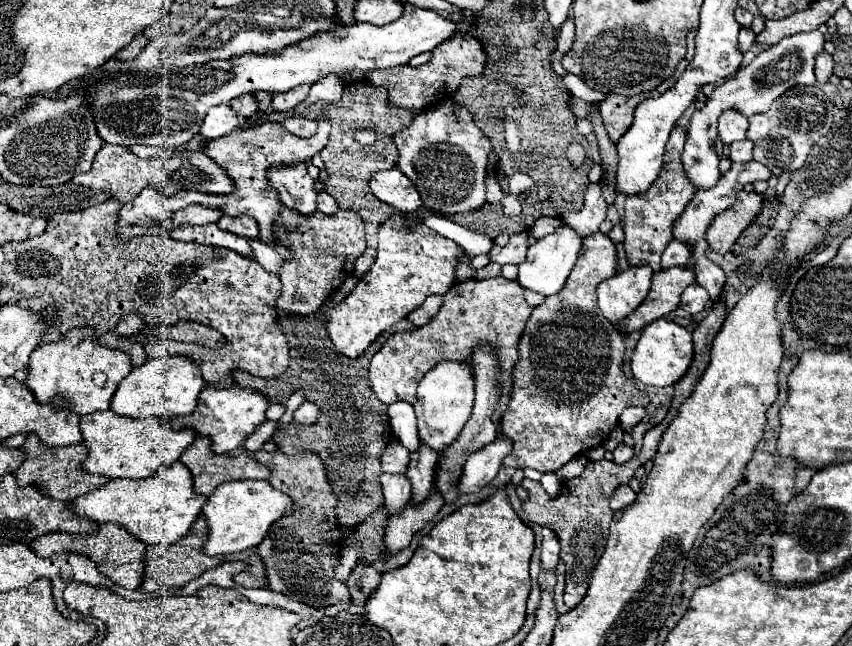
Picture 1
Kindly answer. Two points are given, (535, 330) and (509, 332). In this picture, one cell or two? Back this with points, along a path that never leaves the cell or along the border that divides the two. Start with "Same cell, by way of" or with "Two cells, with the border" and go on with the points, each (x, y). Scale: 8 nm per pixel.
Two cells, with the border (512, 387), (512, 370), (519, 358), (517, 345), (520, 341), (520, 336), (522, 336), (526, 329), (527, 321), (532, 315), (533, 307)

